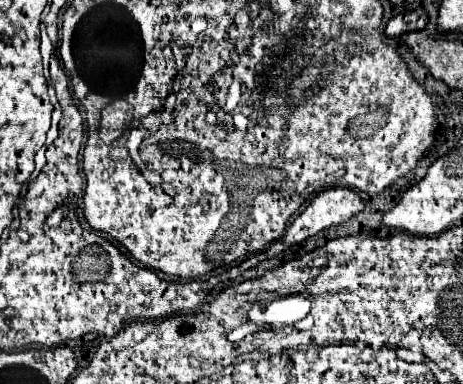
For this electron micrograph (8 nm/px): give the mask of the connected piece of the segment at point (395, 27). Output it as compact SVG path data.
M396 14L394 18L390 18L390 22L386 26L386 36L388 38L396 38L396 36L400 36L404 32L408 32L408 24L404 22L402 14Z

